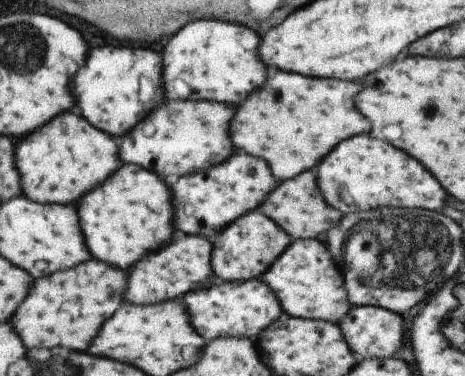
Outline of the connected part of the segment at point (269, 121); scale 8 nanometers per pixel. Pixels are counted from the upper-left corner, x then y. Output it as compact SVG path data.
M275 72L269 76L267 84L251 94L251 100L245 100L241 108L237 110L233 122L231 122L231 138L233 144L239 150L245 150L247 154L253 154L257 158L263 158L273 176L279 180L291 180L297 174L311 170L313 166L319 164L323 156L327 156L339 142L361 134L369 132L371 122L355 108L353 98L359 94L361 84L359 82L343 82L343 80L323 80L323 78L305 78L299 74L283 74Z

